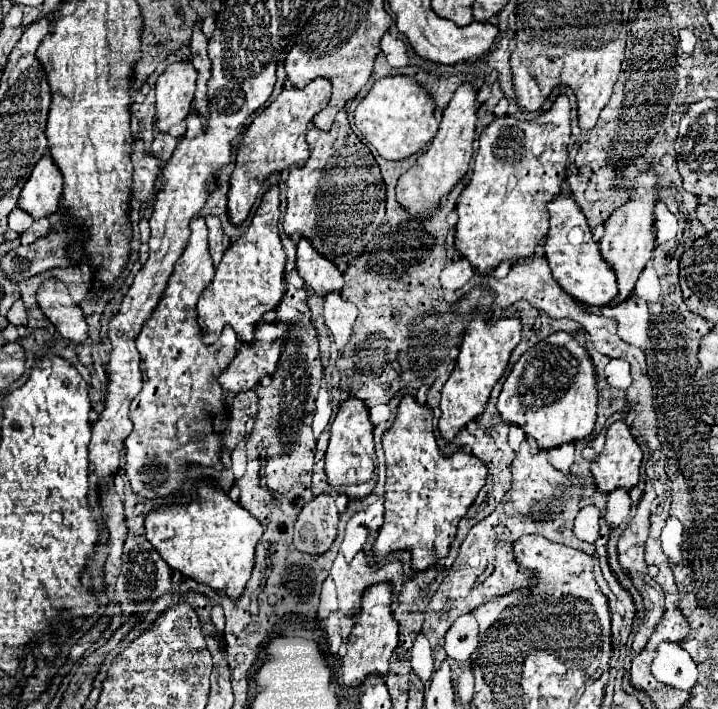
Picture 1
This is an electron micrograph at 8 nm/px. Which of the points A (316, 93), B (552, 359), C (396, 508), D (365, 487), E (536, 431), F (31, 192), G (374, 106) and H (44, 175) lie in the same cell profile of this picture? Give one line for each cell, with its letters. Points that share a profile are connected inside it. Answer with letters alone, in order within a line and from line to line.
A
B E
C
D
F H
G

